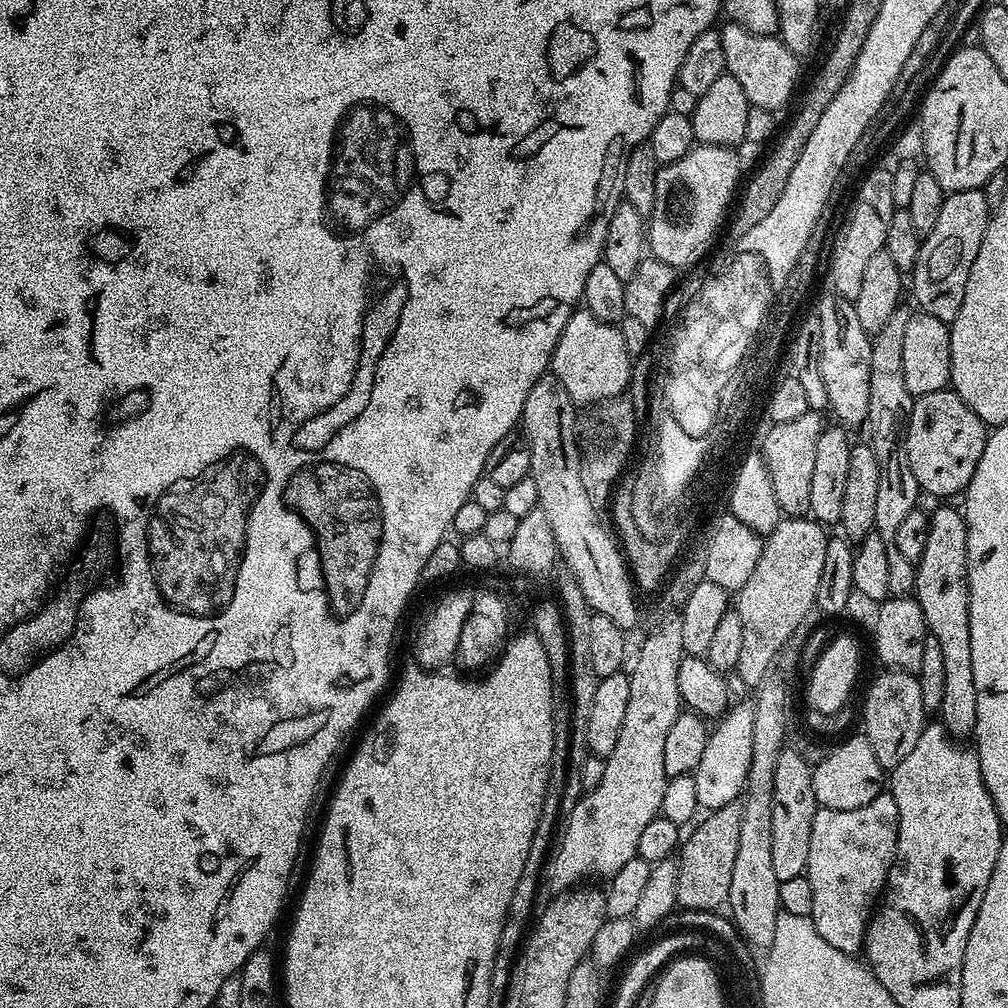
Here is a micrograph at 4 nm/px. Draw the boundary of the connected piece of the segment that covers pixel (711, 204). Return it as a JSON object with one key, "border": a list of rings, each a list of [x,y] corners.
{"border":[[[697,143],[682,158],[678,158],[678,162],[670,162],[661,167],[654,186],[654,206],[646,220],[647,251],[651,255],[657,256],[672,268],[688,270],[696,266],[704,255],[707,257],[713,251],[712,243],[716,240],[716,231],[719,230],[720,223],[723,225],[726,220],[724,211],[727,210],[728,203],[730,208],[738,192],[736,183],[740,180],[740,160],[732,152],[735,151],[728,146]]]}

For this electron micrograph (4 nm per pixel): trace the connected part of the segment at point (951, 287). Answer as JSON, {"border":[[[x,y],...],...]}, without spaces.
{"border":[[[966,190],[945,195],[938,222],[934,222],[934,230],[930,230],[930,234],[923,237],[916,266],[910,273],[912,296],[916,299],[915,307],[919,311],[938,318],[946,325],[951,325],[952,320],[958,318],[958,309],[962,307],[962,294],[966,294],[966,278],[970,278],[970,266],[974,266],[974,258],[978,258],[978,246],[982,246],[989,215],[990,210],[986,206],[983,191]]]}

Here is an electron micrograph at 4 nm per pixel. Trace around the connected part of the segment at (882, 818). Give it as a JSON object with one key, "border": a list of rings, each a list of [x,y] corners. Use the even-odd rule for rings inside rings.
{"border":[[[881,790],[866,806],[858,806],[858,810],[817,807],[814,826],[810,826],[806,875],[814,894],[812,921],[818,926],[818,934],[834,950],[856,956],[863,949],[868,922],[898,855],[897,842],[898,802],[894,802],[891,791]]]}

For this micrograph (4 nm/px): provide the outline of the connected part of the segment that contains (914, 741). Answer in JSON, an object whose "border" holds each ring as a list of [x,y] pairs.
{"border":[[[881,671],[881,676],[868,688],[864,696],[863,735],[868,737],[874,758],[886,770],[891,770],[918,746],[926,723],[926,710],[922,706],[919,679],[911,672]]]}

